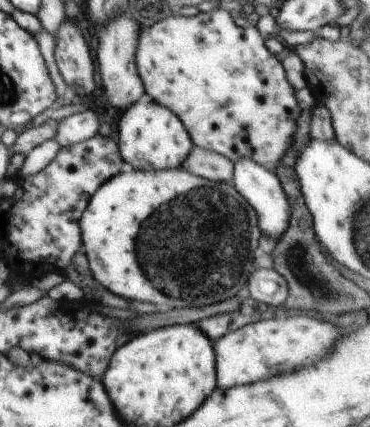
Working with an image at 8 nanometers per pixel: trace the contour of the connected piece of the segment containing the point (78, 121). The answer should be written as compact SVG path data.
M99 104L94 105L90 109L61 120L54 139L62 147L67 147L97 136L99 134L99 127L101 127L99 114L102 114L102 109L104 108Z

